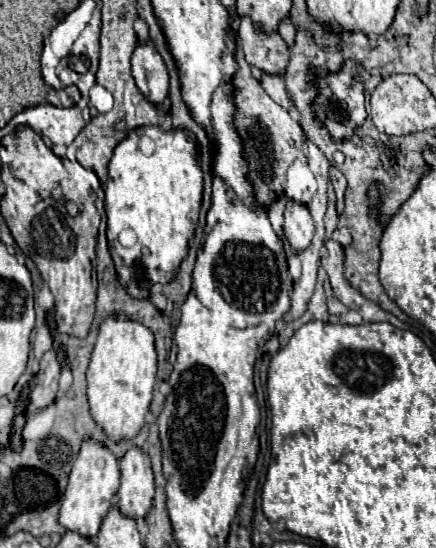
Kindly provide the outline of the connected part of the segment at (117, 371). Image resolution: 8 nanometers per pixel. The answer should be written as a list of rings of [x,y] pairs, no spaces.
[[[106,318],[88,366],[88,404],[94,422],[112,442],[132,440],[146,424],[157,373],[154,334],[132,320]]]

